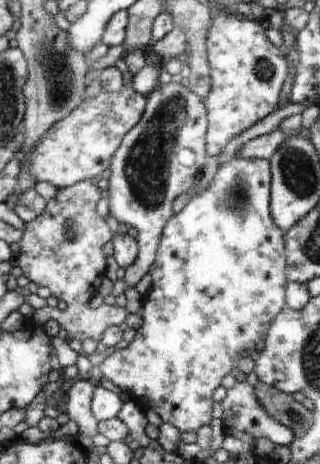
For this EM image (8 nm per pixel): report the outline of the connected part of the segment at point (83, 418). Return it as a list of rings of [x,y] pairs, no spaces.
[[[80,379],[70,387],[65,397],[67,402],[65,413],[73,422],[77,422],[80,430],[78,434],[83,435],[85,442],[89,442],[98,430],[98,420],[90,409],[95,387],[90,381]]]

